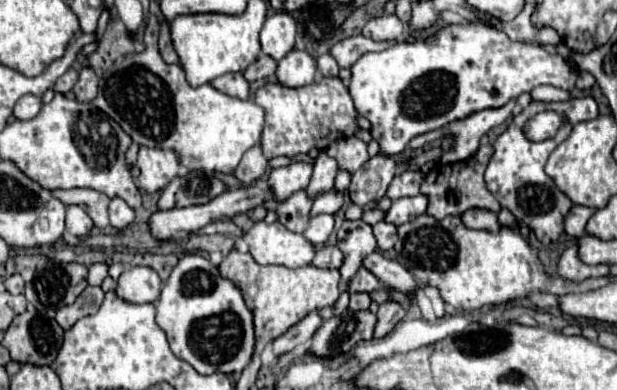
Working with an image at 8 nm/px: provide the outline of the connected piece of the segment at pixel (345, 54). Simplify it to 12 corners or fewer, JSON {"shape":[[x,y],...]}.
{"shape":[[347,37],[331,47],[341,67],[351,67],[369,51],[387,49],[367,37]]}

